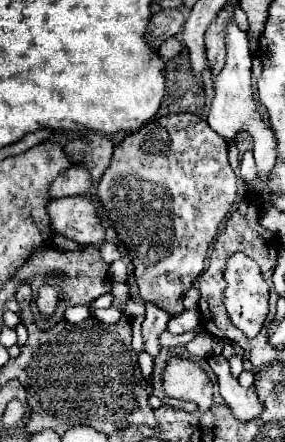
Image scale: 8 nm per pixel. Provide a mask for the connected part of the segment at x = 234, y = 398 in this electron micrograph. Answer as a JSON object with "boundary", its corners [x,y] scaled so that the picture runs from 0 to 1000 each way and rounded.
{"boundary":[[[740,805],[740,810],[726,810],[726,819],[733,819],[733,828],[747,833],[747,842],[761,851],[768,891],[782,896],[811,937],[846,955],[874,955],[888,946],[909,946],[930,914],[909,905],[902,878],[895,873],[853,878],[839,869],[839,860],[811,846],[804,824],[782,805]]]}

